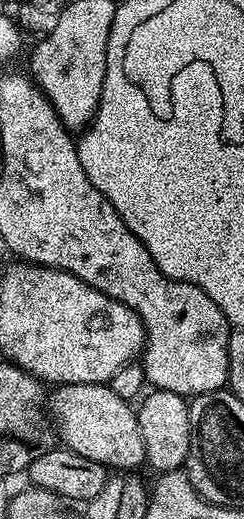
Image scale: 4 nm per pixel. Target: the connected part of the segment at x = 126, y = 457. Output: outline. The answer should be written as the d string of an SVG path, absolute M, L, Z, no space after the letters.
M110 384L105 385L60 385L49 397L49 417L53 422L57 437L66 448L72 449L77 455L85 455L85 459L93 459L97 463L115 469L135 471L146 462L145 439L141 439L141 427L136 410L121 395L111 390Z

